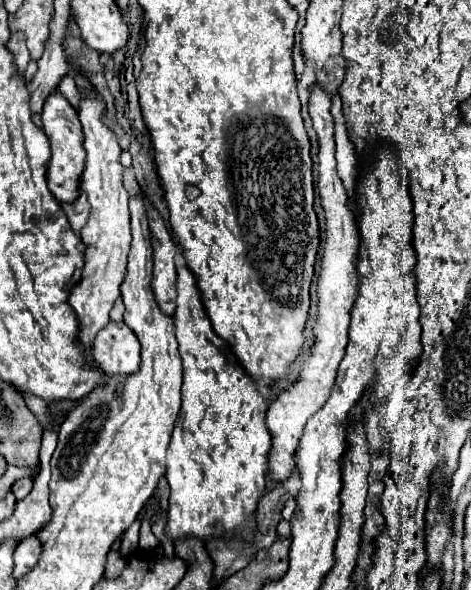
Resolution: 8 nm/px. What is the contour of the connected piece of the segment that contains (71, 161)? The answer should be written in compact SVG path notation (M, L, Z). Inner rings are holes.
M56 91L50 93L50 97L44 103L42 111L42 129L50 139L52 145L52 159L50 159L50 171L48 171L48 185L54 197L62 203L72 203L80 195L80 177L82 169L86 167L86 149L82 141L82 125L78 121L76 109Z

